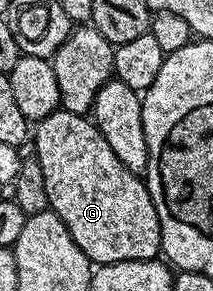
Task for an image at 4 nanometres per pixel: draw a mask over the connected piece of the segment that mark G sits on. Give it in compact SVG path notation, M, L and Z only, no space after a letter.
M59 107L52 115L37 122L32 133L32 145L33 141L32 153L38 158L40 171L44 171L44 187L48 191L50 208L60 215L76 247L84 251L90 262L99 266L121 261L152 261L162 253L160 219L145 180L139 174L128 171L128 167L116 159L112 147L108 147L108 139L100 135L98 126L89 116Z

